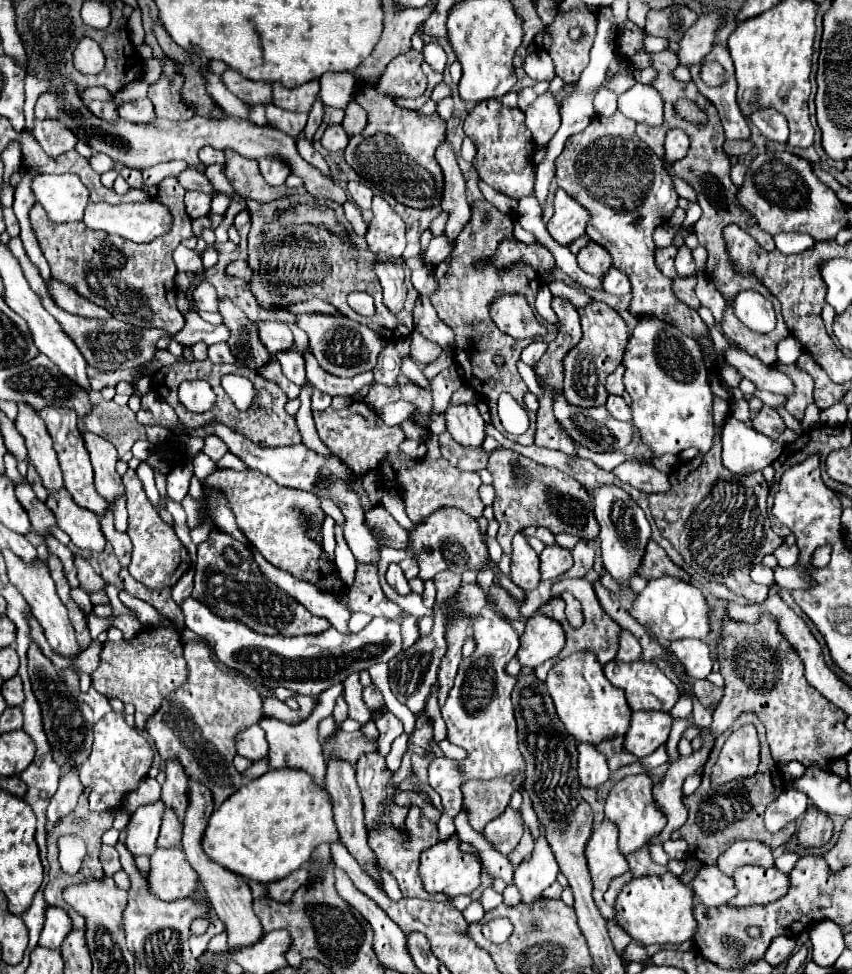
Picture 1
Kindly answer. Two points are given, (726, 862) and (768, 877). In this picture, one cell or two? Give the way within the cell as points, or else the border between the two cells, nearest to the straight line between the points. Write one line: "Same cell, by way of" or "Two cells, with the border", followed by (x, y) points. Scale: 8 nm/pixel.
Two cells, with the border (732, 876), (732, 874), (736, 871), (736, 868), (742, 866), (756, 865), (762, 868), (774, 867)

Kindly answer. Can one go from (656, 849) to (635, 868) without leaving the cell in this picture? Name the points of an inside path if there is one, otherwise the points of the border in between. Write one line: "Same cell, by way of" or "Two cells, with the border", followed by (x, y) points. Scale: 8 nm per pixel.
Two cells, with the border (648, 847), (651, 858), (657, 864), (667, 867)

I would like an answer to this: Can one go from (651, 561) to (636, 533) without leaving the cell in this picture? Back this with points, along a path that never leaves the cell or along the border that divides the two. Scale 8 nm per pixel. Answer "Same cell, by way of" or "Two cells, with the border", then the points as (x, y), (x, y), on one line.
Two cells, with the border (636, 575), (636, 572), (638, 571), (640, 564), (642, 563), (643, 553), (645, 552), (648, 542), (651, 540)

